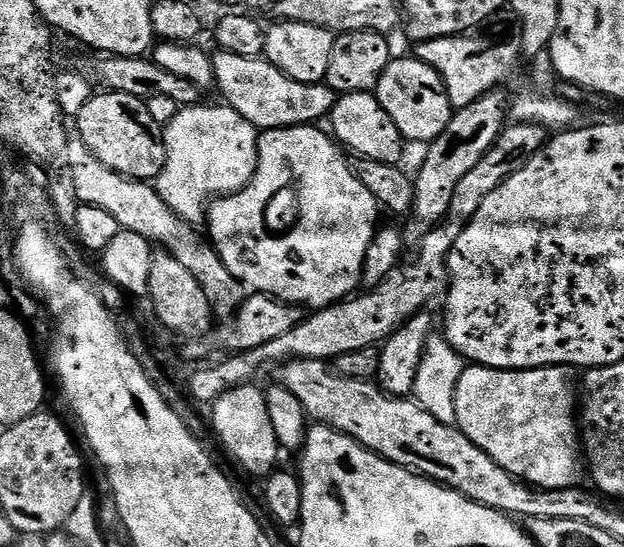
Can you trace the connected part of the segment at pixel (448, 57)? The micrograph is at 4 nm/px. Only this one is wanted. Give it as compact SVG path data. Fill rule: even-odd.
M481 33L428 39L415 47L416 58L422 59L431 65L431 69L435 69L435 73L439 73L445 83L449 103L455 109L471 105L471 101L505 85L501 83L507 82L516 73L517 66L523 60L520 34L501 35L494 43L477 34Z

